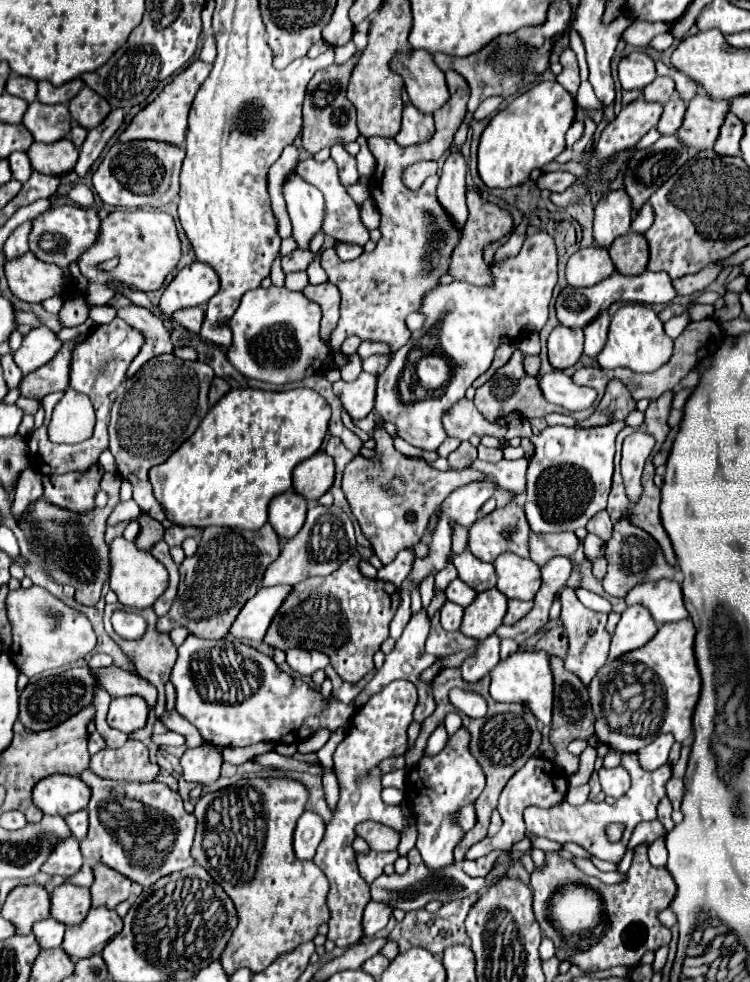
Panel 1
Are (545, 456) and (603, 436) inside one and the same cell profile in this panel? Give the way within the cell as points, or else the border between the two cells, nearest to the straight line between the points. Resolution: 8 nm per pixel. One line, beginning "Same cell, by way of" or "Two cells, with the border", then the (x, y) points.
Same cell, by way of (555, 457)

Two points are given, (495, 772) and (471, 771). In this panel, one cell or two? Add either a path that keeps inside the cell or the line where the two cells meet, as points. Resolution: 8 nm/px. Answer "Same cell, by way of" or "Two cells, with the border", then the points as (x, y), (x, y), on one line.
Two cells, with the border (463, 726), (468, 728), (471, 735), (470, 747), (472, 755), (475, 756), (476, 761), (482, 766), (486, 776), (485, 789), (474, 804)

